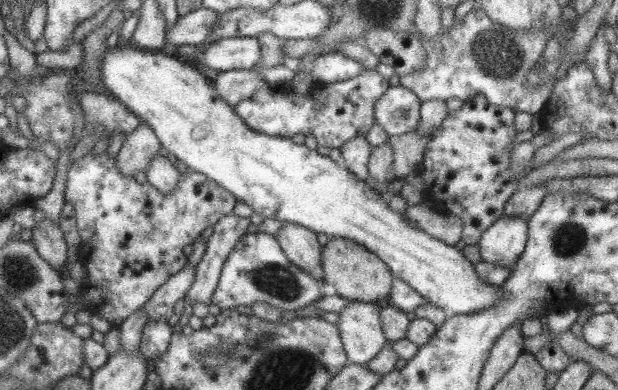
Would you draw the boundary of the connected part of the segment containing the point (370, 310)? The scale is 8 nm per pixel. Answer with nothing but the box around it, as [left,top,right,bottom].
[335,302,387,364]

